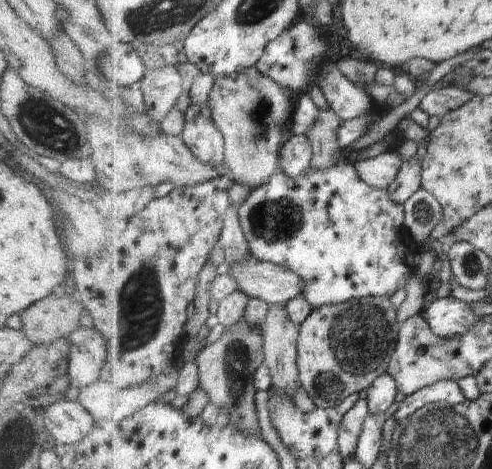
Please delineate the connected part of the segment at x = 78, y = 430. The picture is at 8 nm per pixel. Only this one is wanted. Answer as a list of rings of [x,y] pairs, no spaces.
[[[63,399],[45,408],[41,428],[49,431],[56,444],[74,445],[91,433],[95,421],[79,401]]]

